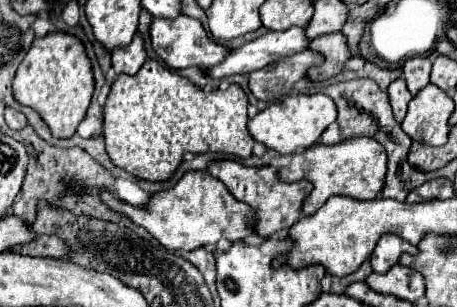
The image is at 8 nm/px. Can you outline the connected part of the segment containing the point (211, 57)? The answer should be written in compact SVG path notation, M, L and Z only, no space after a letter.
M179 16L175 20L167 20L167 18L155 18L151 24L151 40L153 40L153 48L159 54L159 58L169 64L169 68L173 70L181 70L187 66L201 66L201 68L211 68L215 64L219 64L219 60L223 60L223 56L227 56L231 50L219 42L213 42L203 24L195 18L189 16Z

